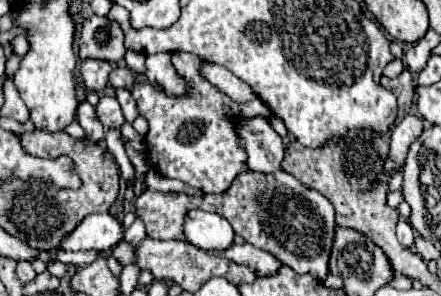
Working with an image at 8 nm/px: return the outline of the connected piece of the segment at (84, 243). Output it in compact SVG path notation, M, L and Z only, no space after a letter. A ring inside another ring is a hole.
M110 213L88 215L70 235L60 249L66 251L108 251L124 239L124 225Z

